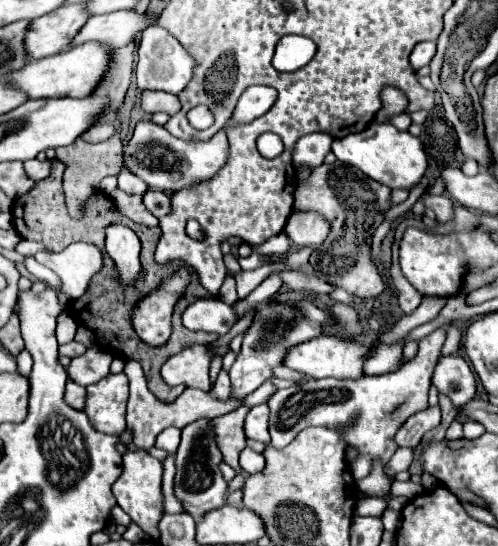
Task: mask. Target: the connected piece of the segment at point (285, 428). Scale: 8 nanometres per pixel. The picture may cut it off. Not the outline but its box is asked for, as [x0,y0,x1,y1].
[266,328,444,482]

